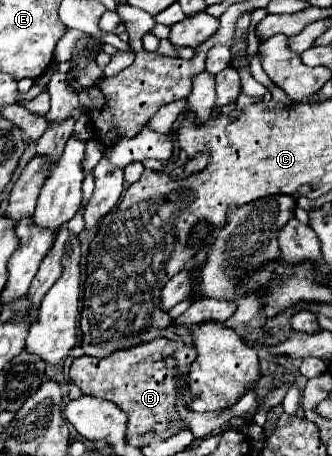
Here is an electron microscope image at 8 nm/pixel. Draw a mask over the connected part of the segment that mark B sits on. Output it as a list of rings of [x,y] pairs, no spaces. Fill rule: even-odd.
[[[168,338],[152,340],[144,346],[132,348],[132,350],[118,350],[112,352],[106,358],[92,358],[92,356],[80,356],[70,366],[70,378],[72,382],[88,396],[110,400],[118,404],[128,414],[128,432],[126,436],[142,436],[150,430],[156,430],[160,436],[170,436],[166,430],[166,424],[170,420],[176,422],[176,426],[186,426],[180,416],[176,414],[174,402],[176,402],[176,378],[166,370],[162,356],[174,356],[178,360],[180,374],[188,372],[188,364],[196,358],[196,350],[184,342],[174,342]]]

